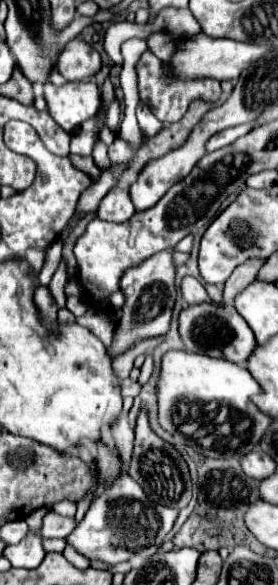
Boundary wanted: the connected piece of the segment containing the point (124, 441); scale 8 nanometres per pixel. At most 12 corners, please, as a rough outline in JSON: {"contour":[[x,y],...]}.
{"contour":[[111,429],[121,479],[97,495],[67,543],[115,565],[157,549],[177,513],[127,475],[133,431]]}

